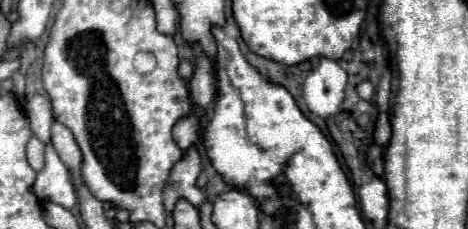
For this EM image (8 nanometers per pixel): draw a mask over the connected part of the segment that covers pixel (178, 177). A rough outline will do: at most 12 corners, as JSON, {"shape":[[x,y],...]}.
{"shape":[[190,148],[172,168],[164,188],[164,206],[176,198],[196,208],[206,202],[196,186],[202,172],[200,154]]}

